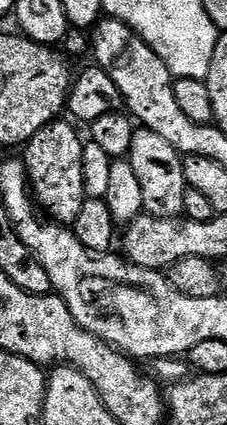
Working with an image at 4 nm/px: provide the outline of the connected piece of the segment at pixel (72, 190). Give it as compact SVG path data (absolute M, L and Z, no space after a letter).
M65 121L47 124L39 132L35 132L35 136L23 147L25 171L29 173L29 184L36 205L44 213L46 210L50 214L46 215L57 224L72 224L75 216L79 216L79 208L83 208L86 199L83 184L85 142L77 135L78 127L72 121Z

